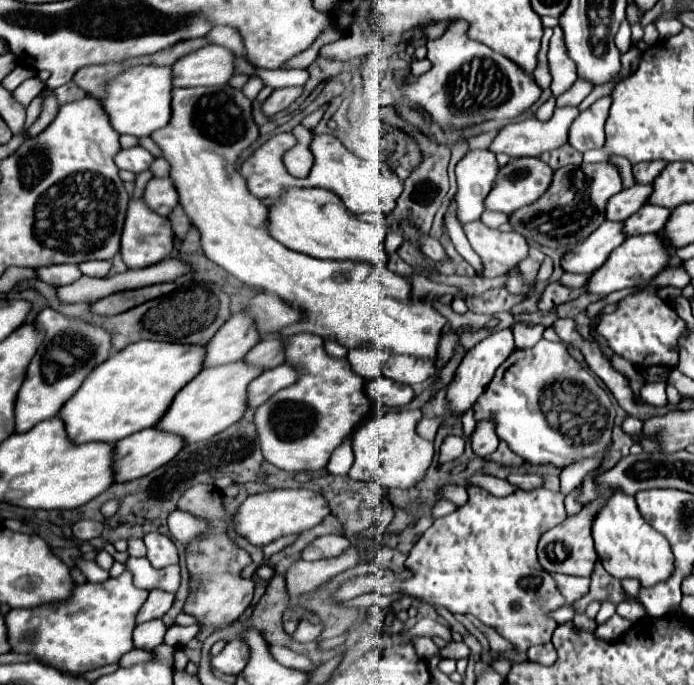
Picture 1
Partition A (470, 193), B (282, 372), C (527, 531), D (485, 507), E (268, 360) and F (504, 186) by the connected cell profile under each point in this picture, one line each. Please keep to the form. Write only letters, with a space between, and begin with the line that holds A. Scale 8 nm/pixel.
A
B
C D
E
F

